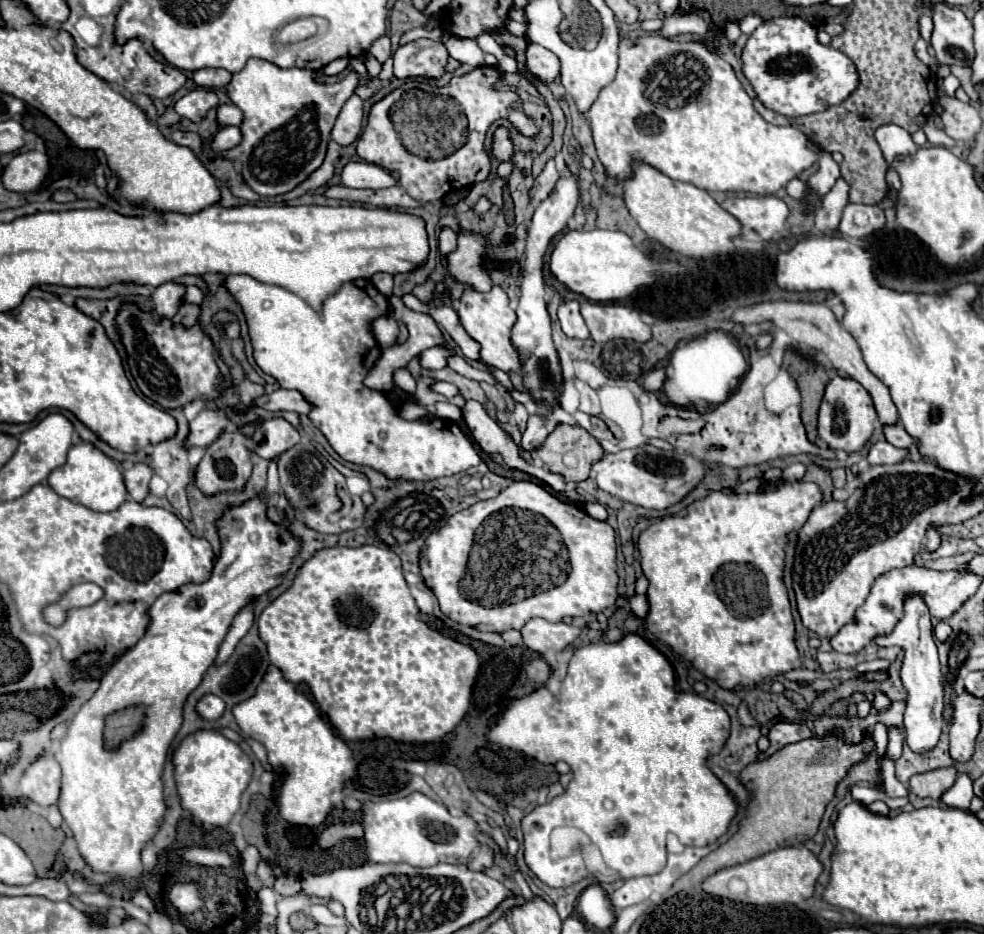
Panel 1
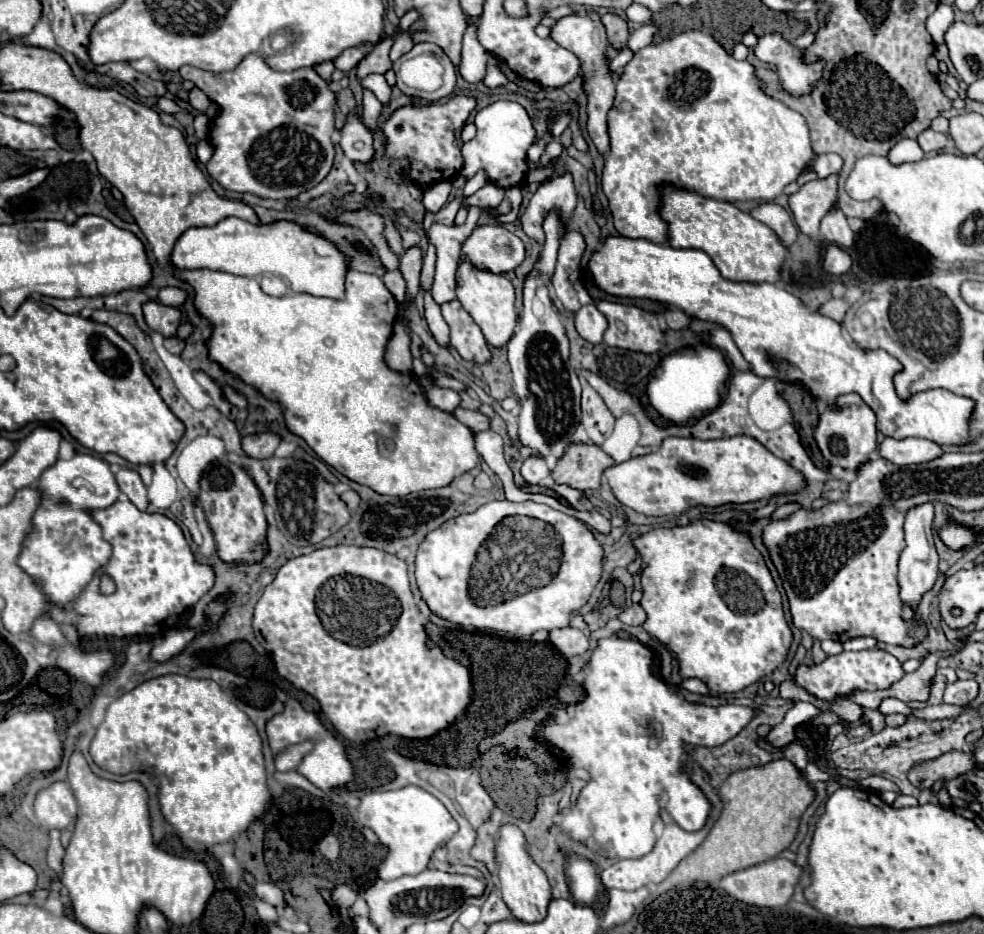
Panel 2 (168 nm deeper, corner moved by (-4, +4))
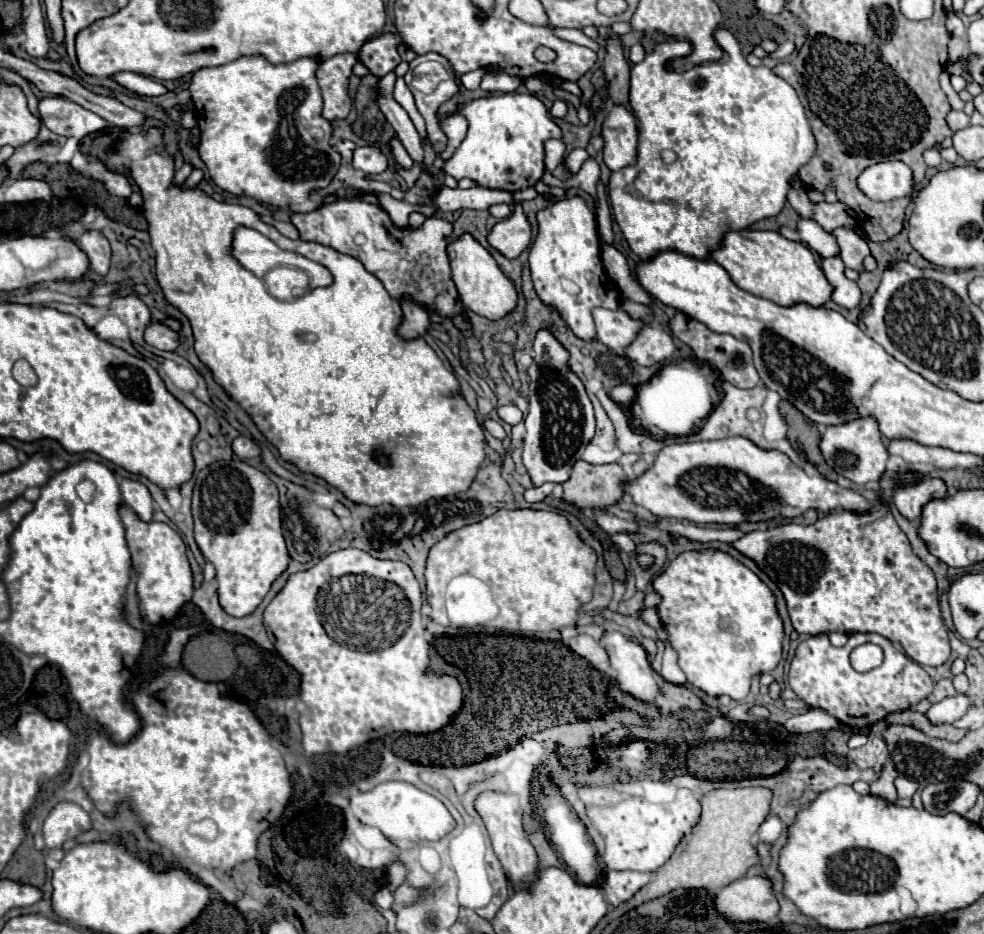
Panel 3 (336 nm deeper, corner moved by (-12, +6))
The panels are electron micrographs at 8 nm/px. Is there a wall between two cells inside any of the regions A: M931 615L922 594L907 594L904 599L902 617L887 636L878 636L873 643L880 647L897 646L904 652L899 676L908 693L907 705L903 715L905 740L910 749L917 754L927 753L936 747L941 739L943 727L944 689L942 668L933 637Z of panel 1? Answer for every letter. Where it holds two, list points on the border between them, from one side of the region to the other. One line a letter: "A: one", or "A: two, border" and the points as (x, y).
A: one

